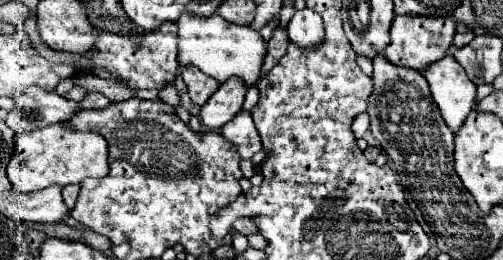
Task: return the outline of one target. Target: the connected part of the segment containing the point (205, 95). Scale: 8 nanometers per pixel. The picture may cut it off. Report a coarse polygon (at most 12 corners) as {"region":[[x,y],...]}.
{"region":[[182,67],[182,81],[196,105],[204,105],[218,87],[216,79]]}

